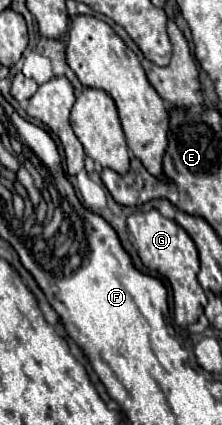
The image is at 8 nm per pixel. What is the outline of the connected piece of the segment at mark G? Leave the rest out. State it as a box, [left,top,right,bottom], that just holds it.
[127,210,205,328]

